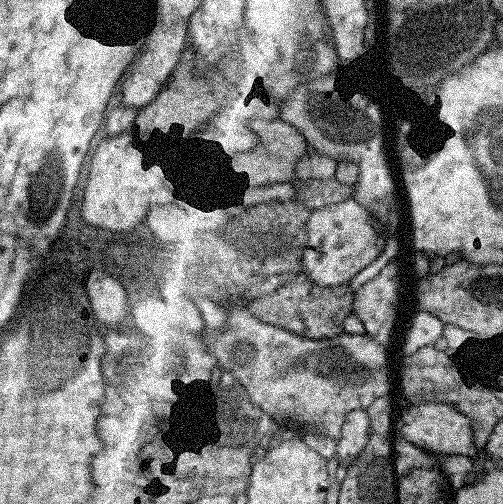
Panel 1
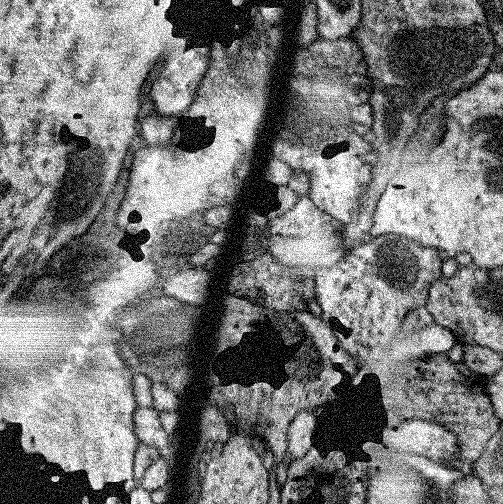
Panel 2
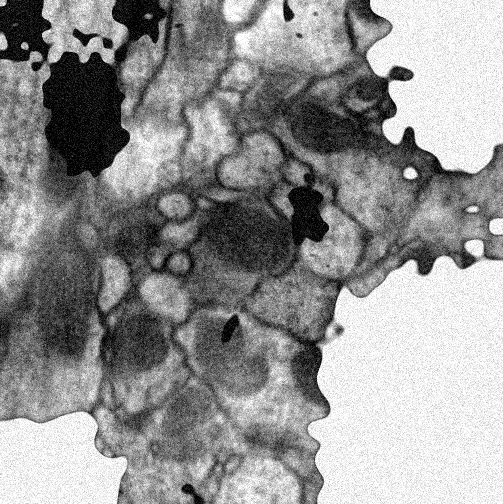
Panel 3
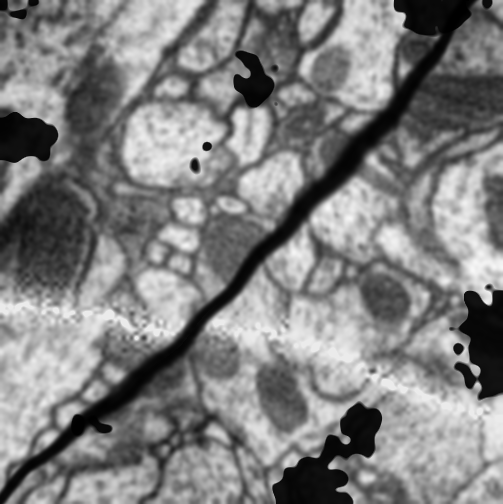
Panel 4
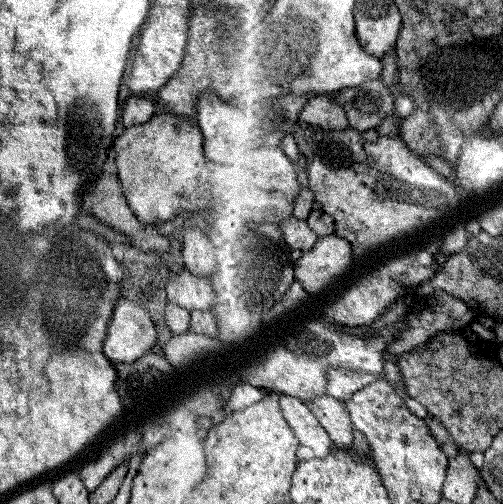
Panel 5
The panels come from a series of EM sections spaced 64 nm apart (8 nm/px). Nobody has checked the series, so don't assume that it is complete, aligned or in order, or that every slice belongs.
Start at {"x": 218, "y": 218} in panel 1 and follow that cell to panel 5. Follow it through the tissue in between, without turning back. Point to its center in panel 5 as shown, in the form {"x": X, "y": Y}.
{"x": 190, "y": 293}

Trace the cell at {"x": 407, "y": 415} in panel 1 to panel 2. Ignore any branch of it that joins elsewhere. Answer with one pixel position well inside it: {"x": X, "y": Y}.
{"x": 425, "y": 437}

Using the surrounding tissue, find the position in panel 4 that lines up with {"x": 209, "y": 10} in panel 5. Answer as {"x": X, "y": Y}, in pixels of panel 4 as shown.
{"x": 270, "y": 2}

